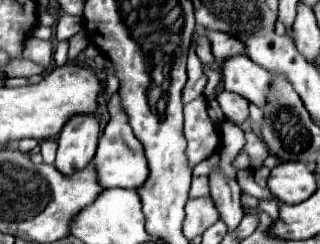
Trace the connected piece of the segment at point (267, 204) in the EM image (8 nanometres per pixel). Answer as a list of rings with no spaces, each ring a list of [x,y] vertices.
[[[277,198],[271,200],[259,200],[258,207],[264,212],[268,213],[273,221],[278,218],[279,215],[279,200]]]

